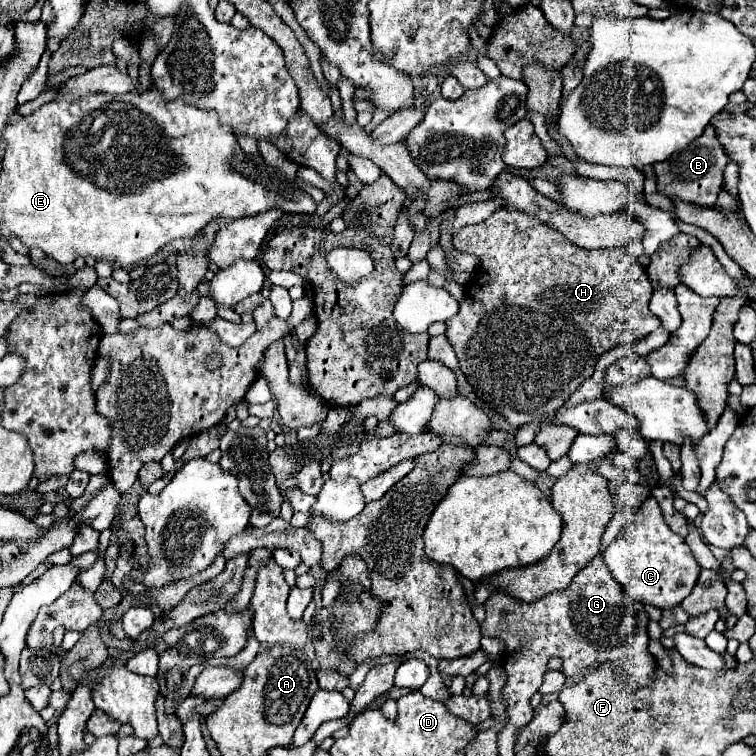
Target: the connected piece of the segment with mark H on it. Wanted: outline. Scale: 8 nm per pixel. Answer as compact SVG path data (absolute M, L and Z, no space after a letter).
M499 209L481 223L465 225L452 242L459 251L475 255L479 267L465 285L459 313L447 321L445 335L477 395L499 411L513 429L559 409L593 375L595 363L605 351L639 341L659 327L659 319L649 311L651 283L639 257L631 255L627 247L589 251L539 223L539 219L511 209Z

